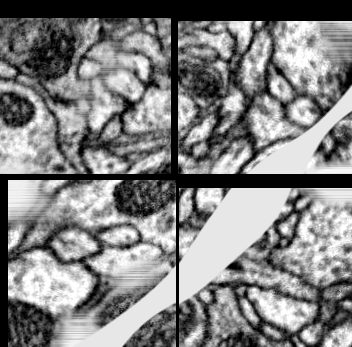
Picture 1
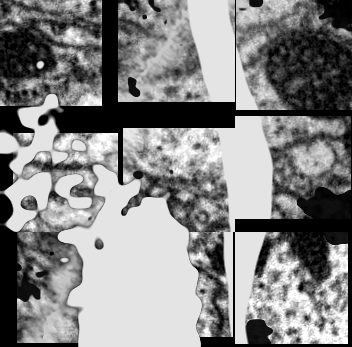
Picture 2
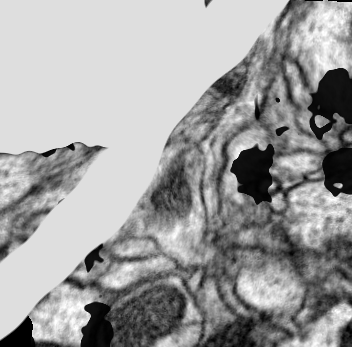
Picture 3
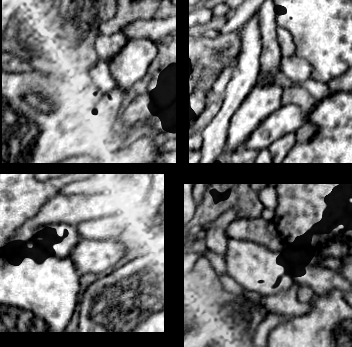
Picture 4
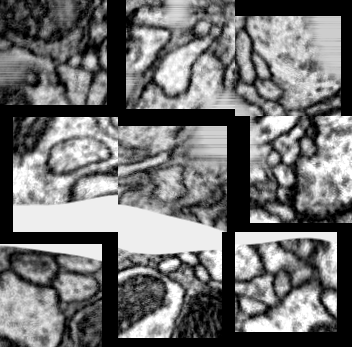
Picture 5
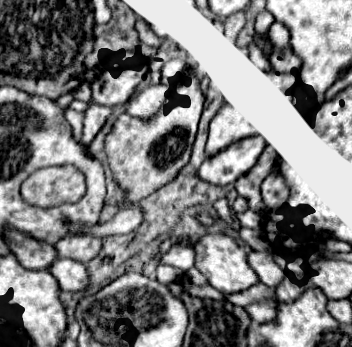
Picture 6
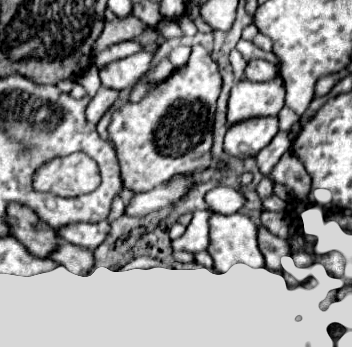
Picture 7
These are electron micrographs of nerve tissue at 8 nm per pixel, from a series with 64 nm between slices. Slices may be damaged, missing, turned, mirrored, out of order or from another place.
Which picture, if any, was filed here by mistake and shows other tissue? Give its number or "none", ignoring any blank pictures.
2

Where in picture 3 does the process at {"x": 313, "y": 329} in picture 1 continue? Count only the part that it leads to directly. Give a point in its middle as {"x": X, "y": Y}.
{"x": 306, "y": 314}

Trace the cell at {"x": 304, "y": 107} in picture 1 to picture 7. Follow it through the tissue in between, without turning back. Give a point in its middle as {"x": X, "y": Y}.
{"x": 259, "y": 71}

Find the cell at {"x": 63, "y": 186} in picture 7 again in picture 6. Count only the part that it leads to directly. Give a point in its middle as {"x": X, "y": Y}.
{"x": 52, "y": 187}

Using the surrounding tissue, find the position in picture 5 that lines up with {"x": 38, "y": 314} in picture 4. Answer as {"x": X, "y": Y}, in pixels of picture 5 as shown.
{"x": 27, "y": 345}

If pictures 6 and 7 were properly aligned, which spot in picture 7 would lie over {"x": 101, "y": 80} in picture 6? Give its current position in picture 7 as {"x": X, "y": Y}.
{"x": 112, "y": 68}

